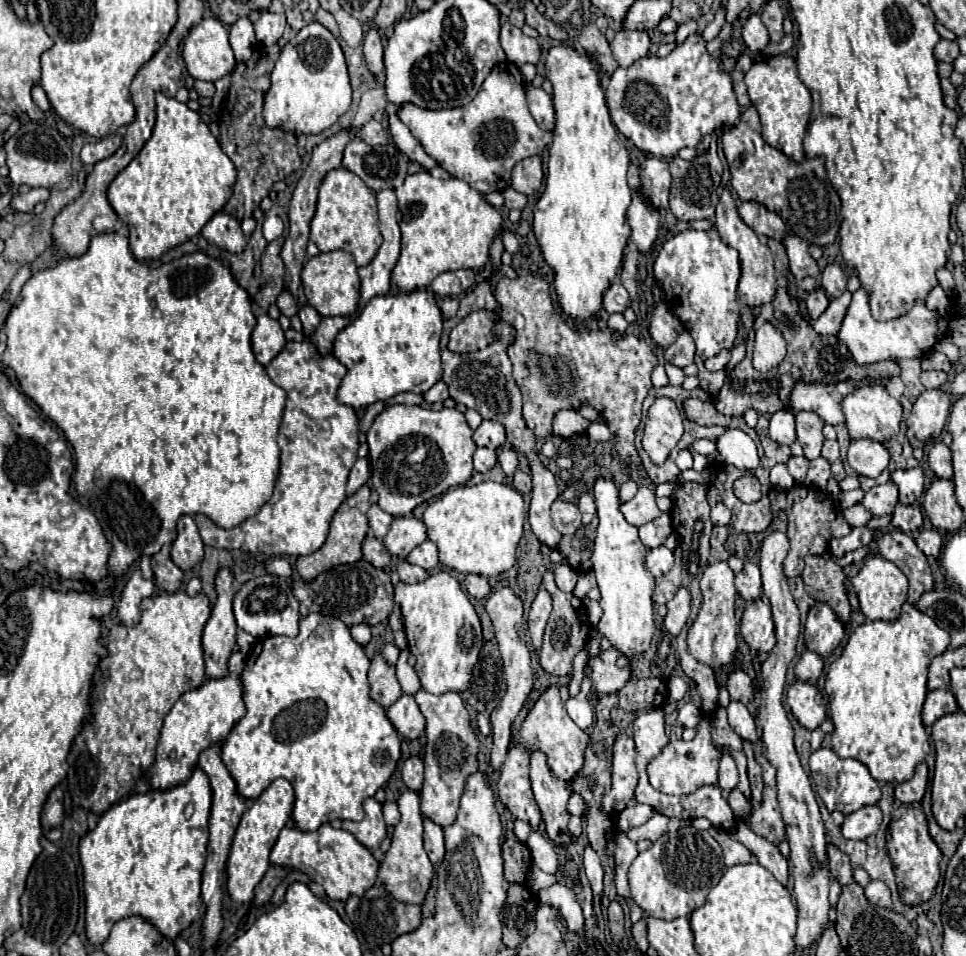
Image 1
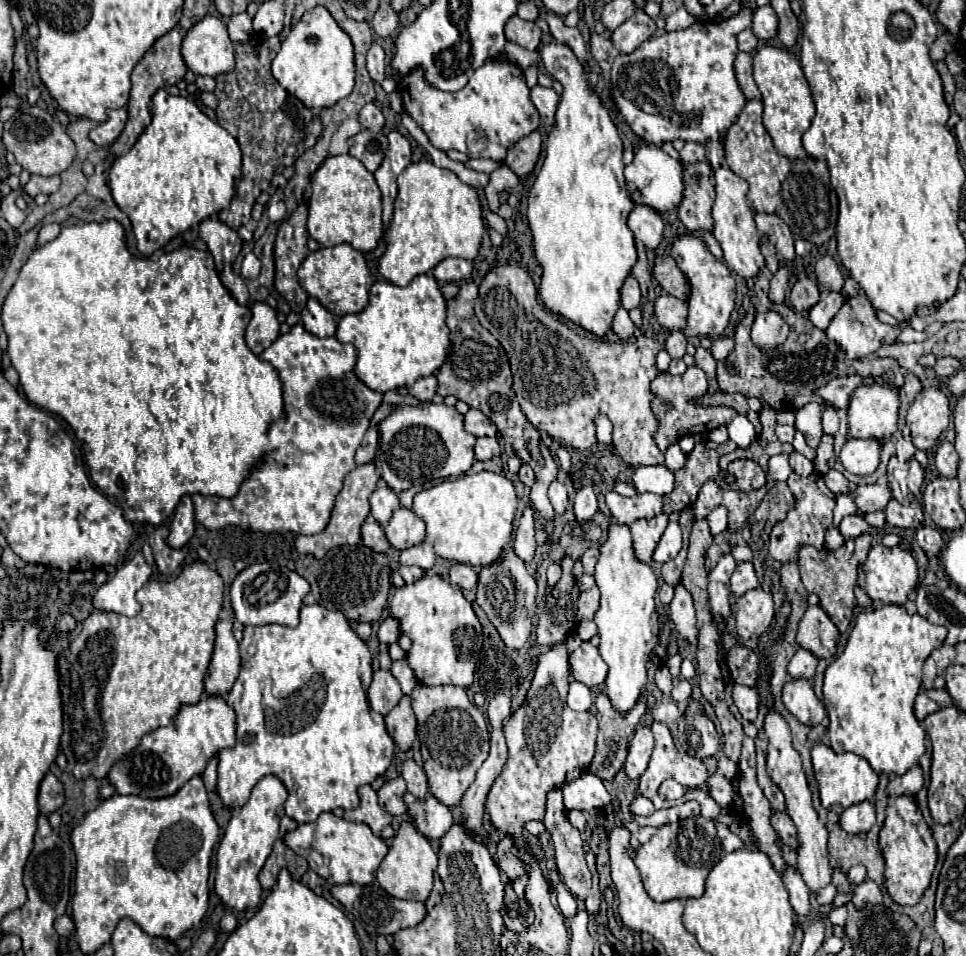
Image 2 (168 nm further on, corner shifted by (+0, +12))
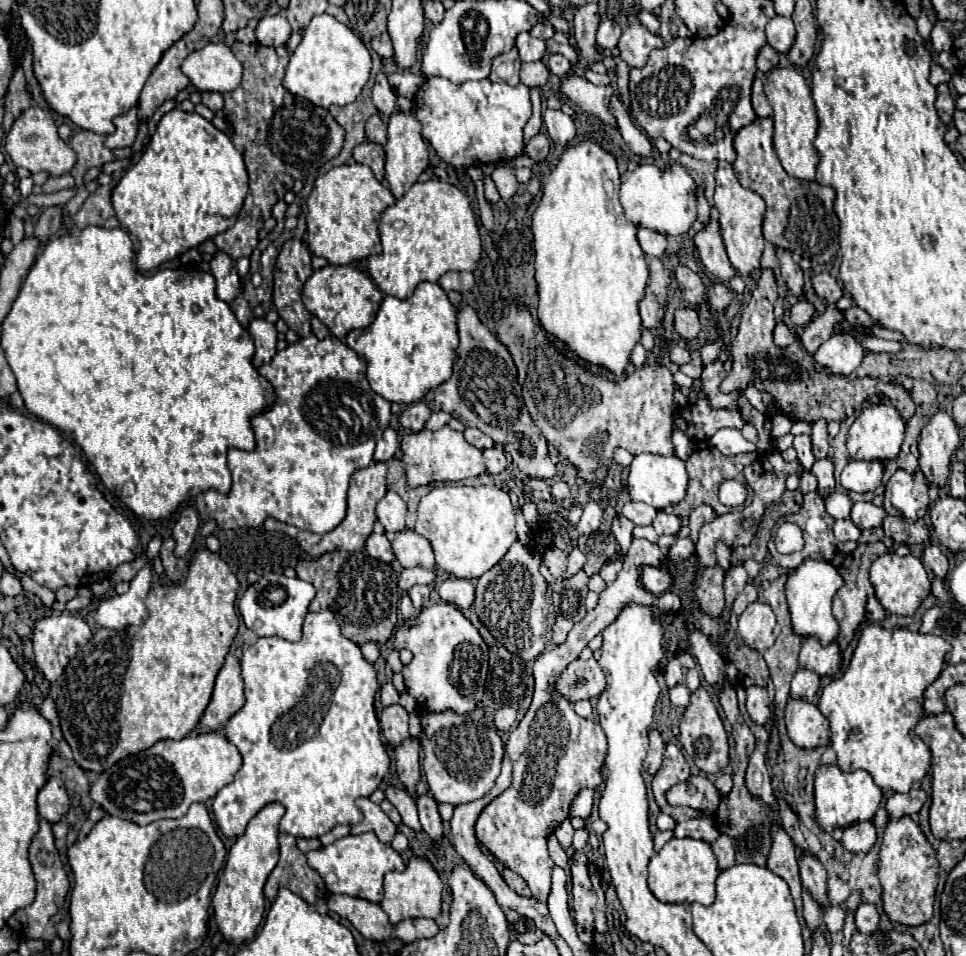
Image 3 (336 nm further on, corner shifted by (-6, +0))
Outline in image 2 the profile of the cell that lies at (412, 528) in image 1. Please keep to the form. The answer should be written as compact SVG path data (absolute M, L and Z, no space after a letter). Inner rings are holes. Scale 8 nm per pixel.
M401 507L385 525L385 535L395 549L403 551L425 539L425 523L413 511Z

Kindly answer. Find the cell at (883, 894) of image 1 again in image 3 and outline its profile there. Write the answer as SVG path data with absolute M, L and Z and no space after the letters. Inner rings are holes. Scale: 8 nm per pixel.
M863 901L855 911L855 925L861 933L873 933L879 927L879 911L873 903Z

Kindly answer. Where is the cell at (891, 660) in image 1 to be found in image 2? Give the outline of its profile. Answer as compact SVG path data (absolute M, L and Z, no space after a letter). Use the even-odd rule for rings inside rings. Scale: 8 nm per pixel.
M883 605L857 615L845 651L827 667L823 681L823 703L829 713L829 741L835 753L851 751L871 765L875 773L903 775L925 753L925 729L913 715L913 701L921 687L921 667L933 649L939 649L947 629L929 623L921 615L909 615L903 605Z

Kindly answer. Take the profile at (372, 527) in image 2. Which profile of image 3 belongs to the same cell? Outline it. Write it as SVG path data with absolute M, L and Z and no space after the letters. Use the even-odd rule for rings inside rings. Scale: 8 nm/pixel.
M371 533L369 539L367 539L365 551L367 551L371 557L383 561L383 563L391 563L391 561L395 559L393 549L391 549L391 543L389 543L389 539L385 537L385 533Z

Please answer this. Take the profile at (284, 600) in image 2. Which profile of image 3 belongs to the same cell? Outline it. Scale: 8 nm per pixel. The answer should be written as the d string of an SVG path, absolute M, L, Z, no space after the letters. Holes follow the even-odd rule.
M269 573L263 575L257 583L253 583L243 597L239 599L239 613L249 629L253 629L259 637L283 637L287 641L299 641L303 619L307 615L307 607L315 597L315 587L301 579L289 579L285 575Z

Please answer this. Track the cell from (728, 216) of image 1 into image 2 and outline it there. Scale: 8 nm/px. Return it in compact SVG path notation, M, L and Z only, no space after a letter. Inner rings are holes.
M719 167L715 169L715 191L717 199L713 205L713 219L715 219L715 229L713 235L719 241L725 263L729 269L733 269L737 275L745 279L753 279L759 269L765 265L765 259L759 249L759 231L755 227L755 211L747 203L747 181L735 175L729 167Z

